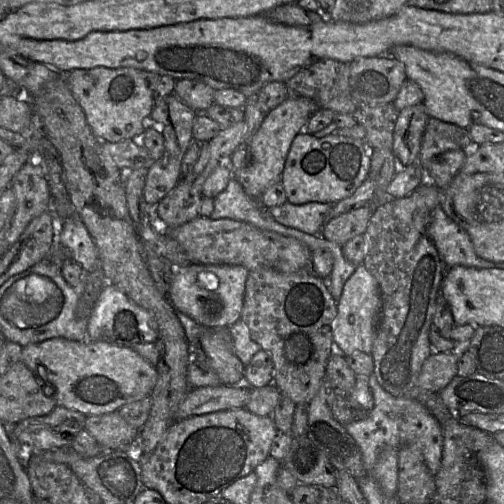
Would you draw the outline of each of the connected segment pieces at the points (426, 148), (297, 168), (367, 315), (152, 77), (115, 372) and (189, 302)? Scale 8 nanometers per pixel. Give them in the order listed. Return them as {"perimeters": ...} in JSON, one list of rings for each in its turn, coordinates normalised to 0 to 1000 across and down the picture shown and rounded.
{"perimeters":[[[[853,234],[835,284],[829,325],[845,341],[847,325],[863,312],[895,298],[931,300],[938,292],[927,256]]],[[[593,264],[581,278],[556,353],[569,401],[669,403],[696,389],[732,351],[734,300],[722,278],[655,266],[641,274]]],[[[720,522],[706,530],[700,544],[685,560],[677,589],[667,597],[667,603],[669,627],[659,651],[667,696],[681,706],[706,698],[736,702],[744,647],[756,611],[756,587],[748,556]]],[[[260,133],[149,137],[129,145],[133,169],[161,210],[187,270],[200,282],[272,280],[306,212],[304,185],[317,151]]],[[[105,671],[46,690],[40,714],[105,772],[113,804],[171,825],[234,815],[244,804],[296,786],[312,760],[310,728],[260,688],[194,677],[169,683],[131,671]]],[[[375,522],[347,532],[335,593],[345,611],[405,651],[454,649],[478,631],[494,538],[478,526]]]]}

